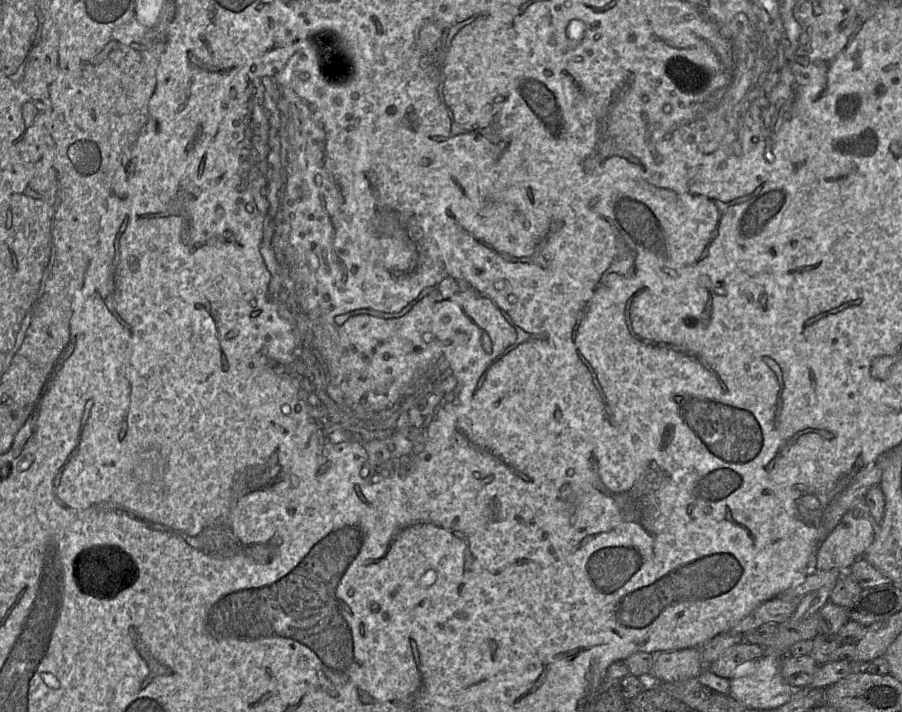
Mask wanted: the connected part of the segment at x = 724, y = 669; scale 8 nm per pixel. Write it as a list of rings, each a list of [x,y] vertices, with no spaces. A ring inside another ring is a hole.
[[[741,641],[728,648],[716,661],[705,668],[708,668],[708,670],[718,676],[730,680],[734,676],[734,672],[739,665],[763,656],[763,647]]]

